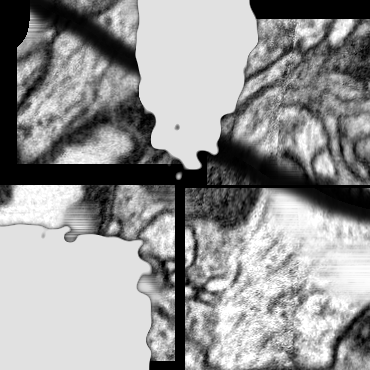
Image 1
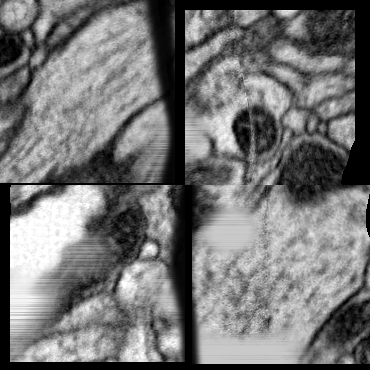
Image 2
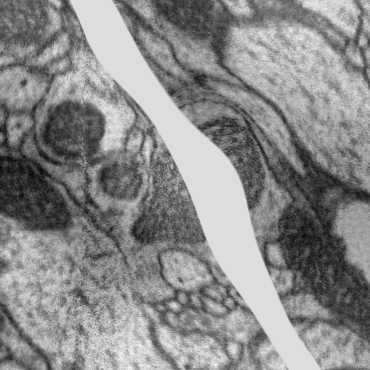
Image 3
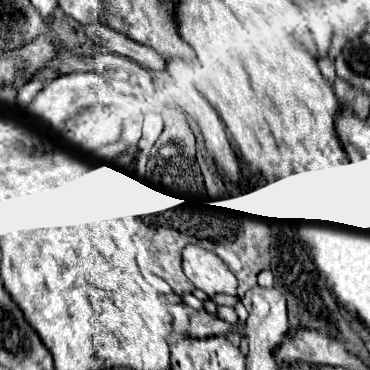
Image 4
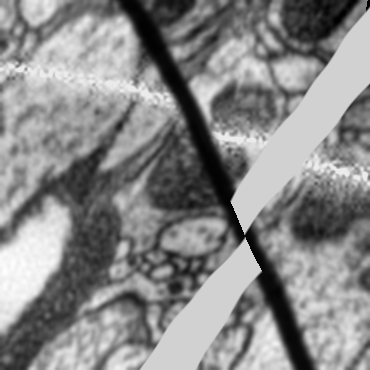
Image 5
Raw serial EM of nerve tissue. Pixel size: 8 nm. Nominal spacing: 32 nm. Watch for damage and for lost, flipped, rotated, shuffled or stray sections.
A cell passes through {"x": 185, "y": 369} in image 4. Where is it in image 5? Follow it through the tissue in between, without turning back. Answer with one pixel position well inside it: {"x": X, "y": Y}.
{"x": 216, "y": 352}

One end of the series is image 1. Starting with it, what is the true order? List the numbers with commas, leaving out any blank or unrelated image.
1, 4, 2, 3, 5

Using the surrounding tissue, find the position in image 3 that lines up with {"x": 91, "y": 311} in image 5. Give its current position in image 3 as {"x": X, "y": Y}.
{"x": 310, "y": 314}

